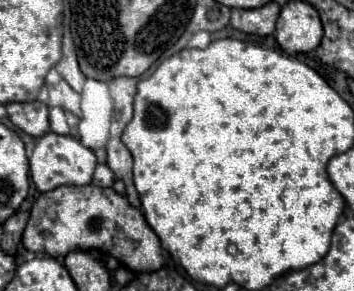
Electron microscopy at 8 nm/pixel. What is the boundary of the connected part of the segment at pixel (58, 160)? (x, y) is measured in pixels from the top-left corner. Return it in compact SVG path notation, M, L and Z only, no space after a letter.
M48 131L42 135L30 157L30 175L38 191L50 191L60 185L88 185L96 167L96 155L92 149L84 147L78 139L68 135L58 135Z

